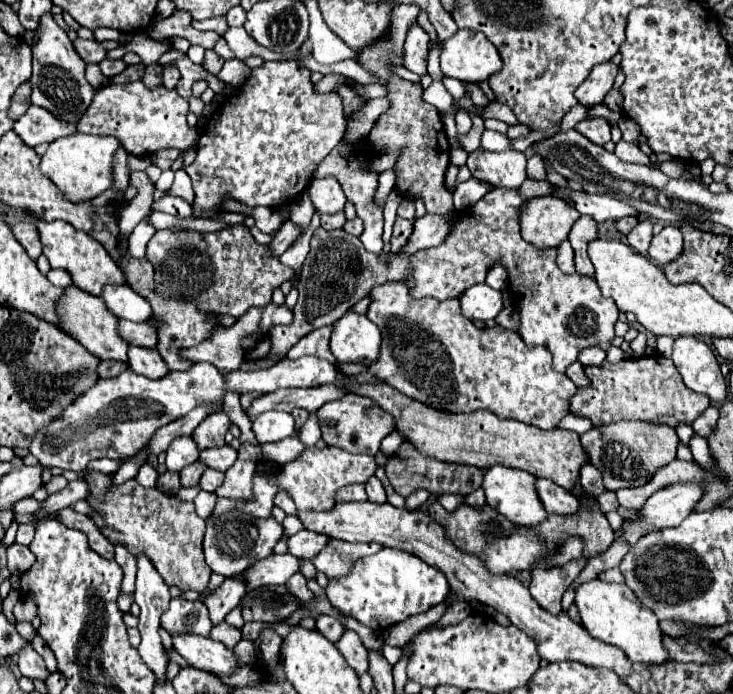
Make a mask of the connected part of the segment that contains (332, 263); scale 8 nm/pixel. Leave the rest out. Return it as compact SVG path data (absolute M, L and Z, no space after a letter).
M316 228L310 240L310 252L302 266L302 276L298 284L298 302L294 306L294 322L286 328L270 330L272 352L288 352L302 336L318 330L322 326L334 324L342 314L350 310L358 300L370 294L370 290L378 284L390 280L406 278L408 258L394 254L390 266L384 264L384 256L376 258L374 254L366 252L360 238L350 236L344 230L324 230Z

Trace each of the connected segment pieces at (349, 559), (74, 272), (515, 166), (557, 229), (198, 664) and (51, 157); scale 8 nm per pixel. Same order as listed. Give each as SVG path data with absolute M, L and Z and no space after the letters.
M332 540L330 544L326 544L326 550L322 550L322 554L314 556L312 564L320 572L324 572L328 578L344 576L344 574L350 572L352 562L356 562L356 558L375 554L382 548L383 546L376 542L350 543L342 542L342 540Z
M40 220L36 226L40 232L42 244L44 244L44 256L48 258L50 266L66 270L72 278L72 284L76 288L80 288L82 292L100 296L106 284L126 284L122 270L108 256L104 246L100 242L96 242L94 238L90 238L86 232L76 232L70 224L62 222L62 220L54 220L54 222Z
M474 150L468 156L466 166L470 168L474 178L508 190L520 188L520 184L526 180L526 156L514 150L506 152Z
M532 198L524 204L520 216L522 238L534 248L558 248L570 234L574 224L558 224L558 198Z
M174 634L174 650L184 656L190 666L206 672L232 672L238 668L238 662L222 642L204 638L198 634Z
M88 134L62 136L50 142L46 154L42 156L40 168L58 186L58 190L66 194L68 200L72 202L92 200L112 186L116 148L118 140L114 136L88 136Z

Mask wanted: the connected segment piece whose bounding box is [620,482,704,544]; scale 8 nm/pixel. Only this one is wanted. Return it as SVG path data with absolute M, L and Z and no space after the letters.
M698 482L670 484L664 490L654 492L642 508L642 516L630 520L630 526L620 540L636 544L648 532L678 526L686 516L696 510L696 502L702 498L702 494L704 488Z

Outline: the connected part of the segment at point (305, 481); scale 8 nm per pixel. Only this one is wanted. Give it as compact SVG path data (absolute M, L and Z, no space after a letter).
M312 446L312 448L306 448L298 460L282 466L274 476L254 476L254 500L236 502L228 498L218 498L214 514L222 514L226 510L238 508L250 516L268 518L274 506L274 494L278 490L286 490L294 498L298 510L330 510L334 506L336 490L340 490L346 484L366 484L370 476L374 476L374 472L376 472L376 462L372 456L350 454L336 446L326 446L324 450L318 450L316 446Z

